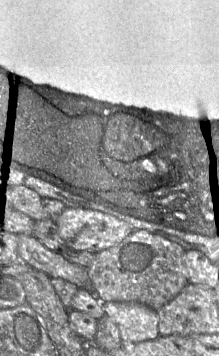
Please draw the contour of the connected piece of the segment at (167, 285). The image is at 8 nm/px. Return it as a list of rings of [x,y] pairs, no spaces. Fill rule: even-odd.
[[[135,230],[118,245],[96,253],[87,268],[91,287],[101,303],[140,303],[157,311],[189,284],[183,275],[183,252],[176,242]]]

